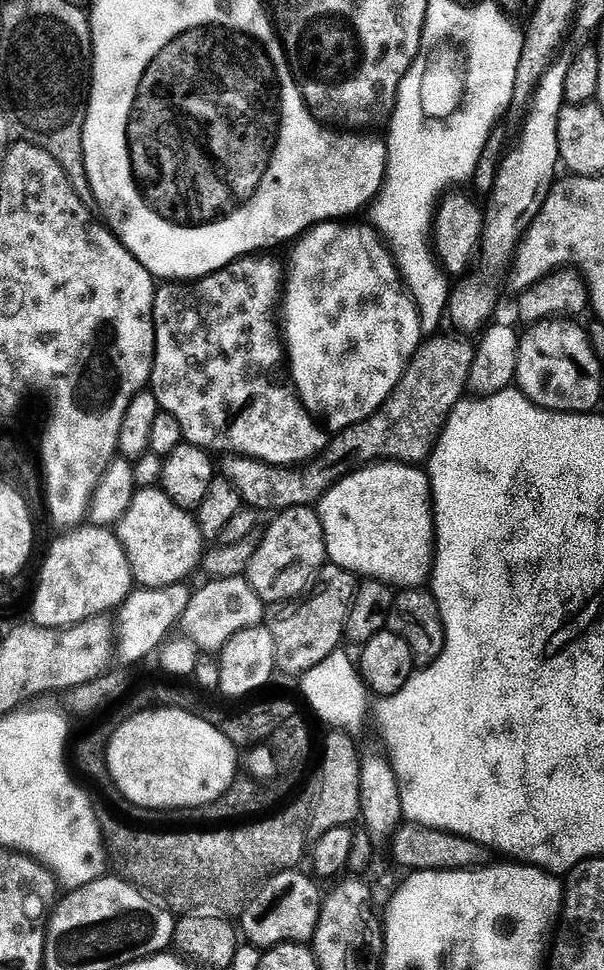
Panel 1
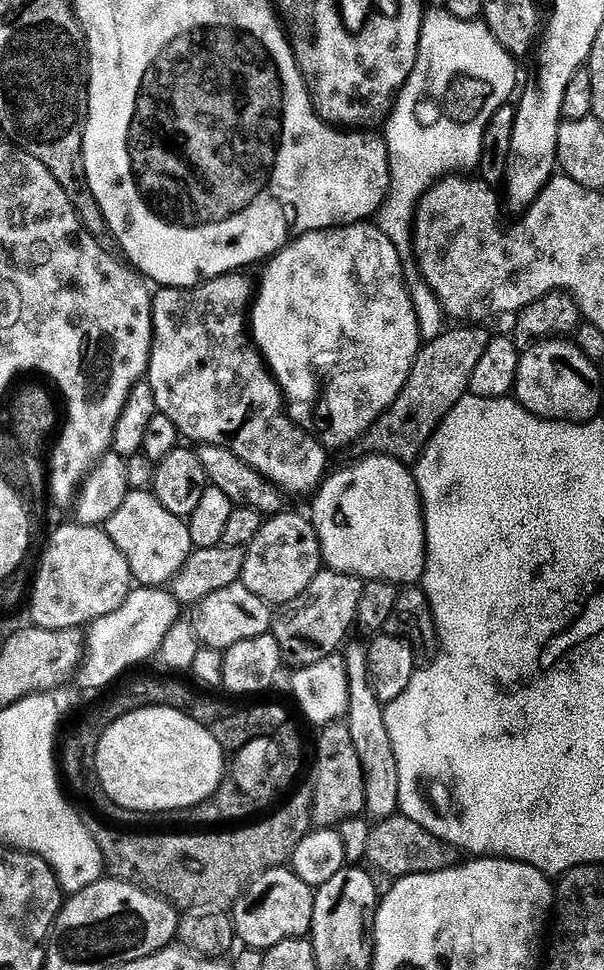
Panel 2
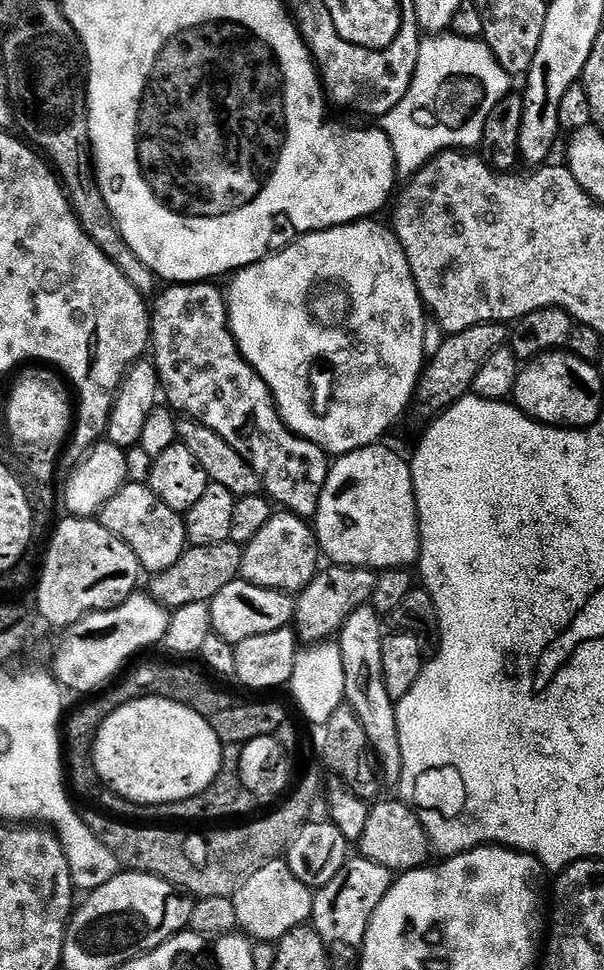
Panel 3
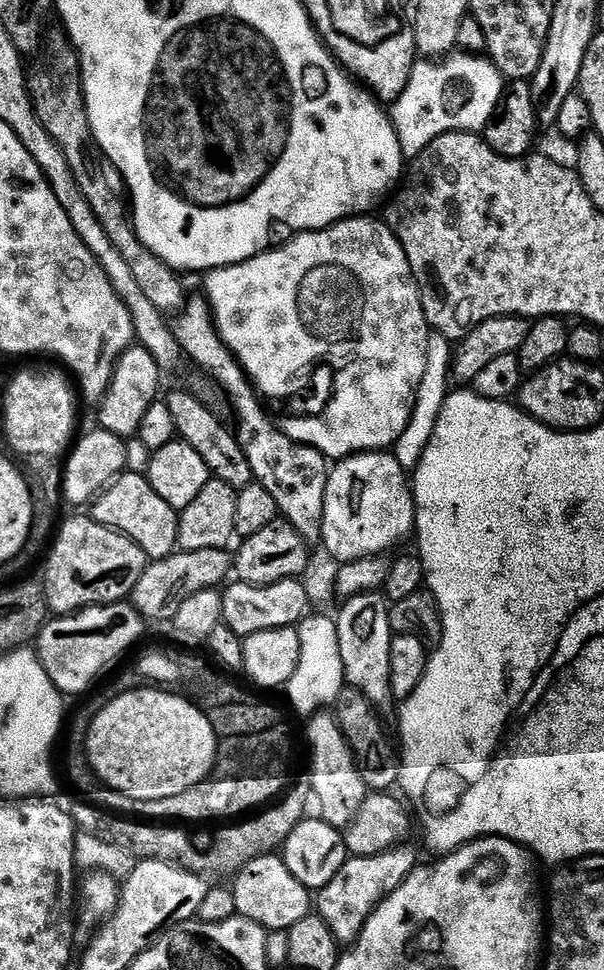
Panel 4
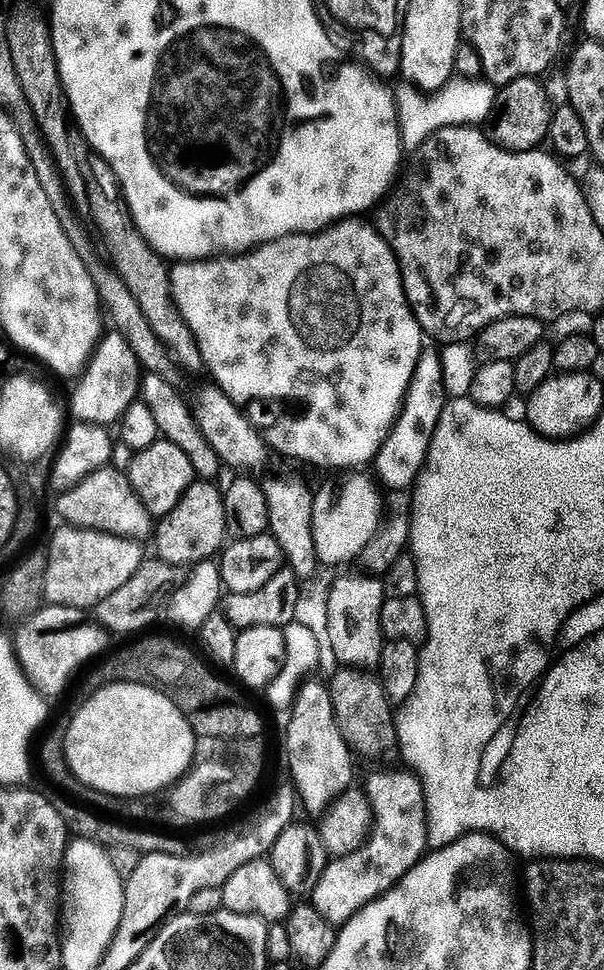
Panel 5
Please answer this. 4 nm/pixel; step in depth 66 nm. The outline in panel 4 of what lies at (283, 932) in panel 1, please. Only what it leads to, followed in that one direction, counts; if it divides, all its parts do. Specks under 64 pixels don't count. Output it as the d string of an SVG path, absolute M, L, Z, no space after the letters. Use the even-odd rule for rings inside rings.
M265 853L263 856L258 856L244 865L233 877L234 884L230 886L230 891L233 898L233 906L235 915L256 924L258 927L267 930L269 933L282 931L288 932L296 922L304 916L309 915L310 903L312 900L311 891L301 886L296 879L286 870L283 857L275 853Z

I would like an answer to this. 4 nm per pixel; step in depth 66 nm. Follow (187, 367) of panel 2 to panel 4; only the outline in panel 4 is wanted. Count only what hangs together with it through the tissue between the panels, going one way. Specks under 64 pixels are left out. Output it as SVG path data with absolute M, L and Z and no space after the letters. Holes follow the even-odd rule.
M198 312L183 313L184 325L178 328L180 350L188 360L192 359L201 368L209 381L220 383L222 391L228 395L232 408L236 411L236 436L244 447L243 459L248 460L252 467L252 478L262 485L276 504L277 513L285 516L287 523L301 537L319 537L320 520L324 517L324 491L328 485L329 461L321 452L305 444L283 438L276 433L274 425L268 421L264 413L261 397L246 381L243 369L235 364L228 348L221 343L212 329L207 315Z

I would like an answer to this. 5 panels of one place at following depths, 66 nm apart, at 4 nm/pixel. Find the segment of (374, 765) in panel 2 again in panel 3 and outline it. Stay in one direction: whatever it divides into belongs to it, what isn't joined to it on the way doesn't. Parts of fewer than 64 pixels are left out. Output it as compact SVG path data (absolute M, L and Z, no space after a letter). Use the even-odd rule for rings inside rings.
M365 606L359 608L354 614L350 614L350 618L345 622L343 628L340 629L338 645L341 650L342 666L344 667L342 692L351 693L348 700L364 727L368 747L375 763L378 765L379 771L383 775L385 772L386 775L396 778L399 777L400 767L402 766L402 750L400 749L400 735L398 734L398 722L396 721L396 704L390 698L390 690L386 686L386 678L384 677L384 641L386 639L386 631L384 632L383 626L380 625L380 620L382 620L381 613L374 612L371 607Z

